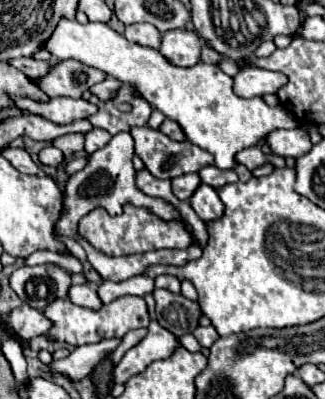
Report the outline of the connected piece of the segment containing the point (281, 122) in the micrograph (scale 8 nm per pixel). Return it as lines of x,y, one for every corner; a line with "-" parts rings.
63,19
59,21
45,49
55,59
77,59
85,65
105,71
109,77
115,77
121,83
135,85
153,109
159,109
165,117
179,123
187,141
209,151
215,157
215,165
219,169
233,169
242,182
247,182
253,175
245,165
235,161
235,155
247,147
257,145
271,131
297,127
297,119
289,109
269,107
261,97
237,97
233,93
233,79
217,65
199,61
189,69
175,67
159,51
129,43
123,35
105,23
81,25
77,21

